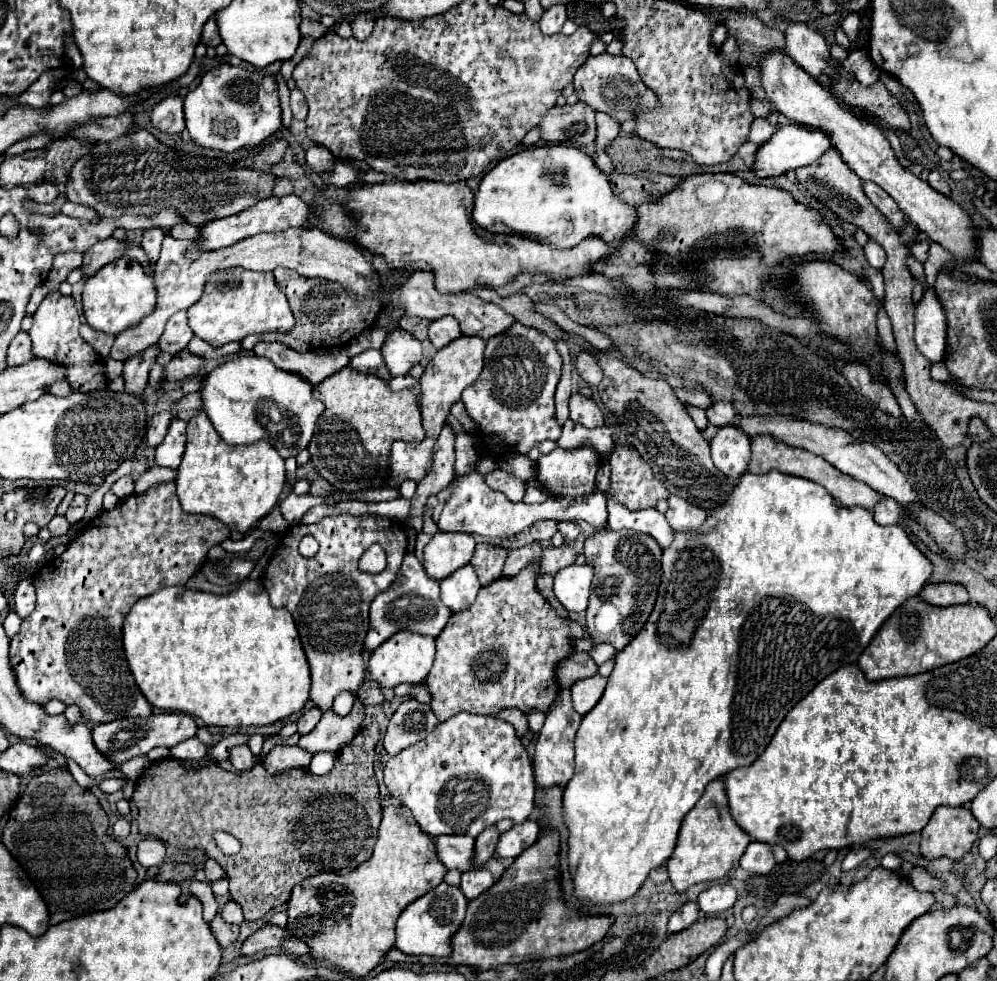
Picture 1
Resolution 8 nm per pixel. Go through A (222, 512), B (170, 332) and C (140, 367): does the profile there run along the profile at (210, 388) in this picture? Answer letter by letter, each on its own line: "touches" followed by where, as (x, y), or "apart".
A: touches (240, 444)
B: apart
C: apart

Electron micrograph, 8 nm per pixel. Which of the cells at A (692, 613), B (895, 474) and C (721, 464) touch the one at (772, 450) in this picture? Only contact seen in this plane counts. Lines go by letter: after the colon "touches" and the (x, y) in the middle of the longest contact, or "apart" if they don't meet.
A: touches (812, 481)
B: touches (823, 458)
C: touches (749, 454)

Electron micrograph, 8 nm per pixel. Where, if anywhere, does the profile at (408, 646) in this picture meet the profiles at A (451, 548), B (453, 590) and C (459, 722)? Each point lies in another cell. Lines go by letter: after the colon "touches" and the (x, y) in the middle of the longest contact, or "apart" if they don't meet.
A: apart
B: apart
C: apart

